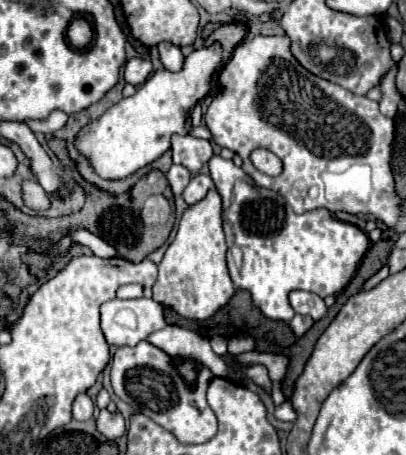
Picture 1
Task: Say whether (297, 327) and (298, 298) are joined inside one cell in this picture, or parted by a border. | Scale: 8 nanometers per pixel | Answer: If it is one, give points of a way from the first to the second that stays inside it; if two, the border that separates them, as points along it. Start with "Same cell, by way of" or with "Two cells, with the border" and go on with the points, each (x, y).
Two cells, with the border (295, 314), (309, 316), (309, 318), (312, 318), (315, 322)

